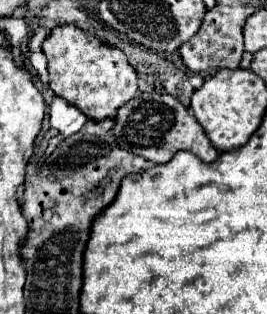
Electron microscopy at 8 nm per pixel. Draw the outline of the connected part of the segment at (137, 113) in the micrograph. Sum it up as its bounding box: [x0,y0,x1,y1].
[112,93,218,163]

